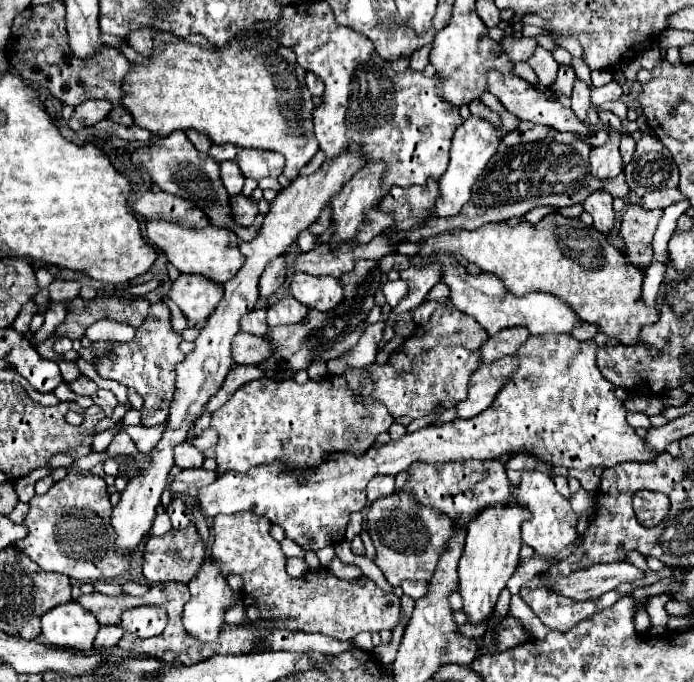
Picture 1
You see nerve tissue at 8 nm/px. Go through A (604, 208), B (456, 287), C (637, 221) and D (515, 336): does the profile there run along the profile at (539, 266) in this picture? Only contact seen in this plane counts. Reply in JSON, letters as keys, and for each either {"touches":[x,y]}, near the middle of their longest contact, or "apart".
{"A":{"touches":[599,230]},"B":{"touches":[534,291]},"C":{"touches":[632,265]},"D":"apart"}

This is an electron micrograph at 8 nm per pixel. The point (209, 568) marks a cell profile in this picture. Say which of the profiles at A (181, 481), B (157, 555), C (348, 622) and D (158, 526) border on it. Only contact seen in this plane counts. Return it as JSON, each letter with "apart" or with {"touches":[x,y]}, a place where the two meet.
{"A":"apart","B":{"touches":[196,572]},"C":{"touches":[218,566]},"D":"apart"}

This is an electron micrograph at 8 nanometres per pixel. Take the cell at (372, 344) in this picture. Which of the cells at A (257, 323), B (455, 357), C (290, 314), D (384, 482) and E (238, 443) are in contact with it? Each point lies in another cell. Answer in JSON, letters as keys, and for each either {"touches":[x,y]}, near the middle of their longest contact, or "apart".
{"A":"apart","B":{"touches":[357,368]},"C":"apart","D":"apart","E":{"touches":[335,375]}}

